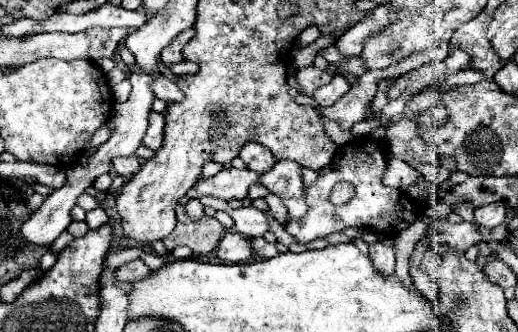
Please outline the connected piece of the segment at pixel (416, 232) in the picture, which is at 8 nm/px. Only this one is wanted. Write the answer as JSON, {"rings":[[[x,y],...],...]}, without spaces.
{"rings":[[[416,221],[412,223],[406,231],[402,231],[396,239],[394,239],[394,249],[396,249],[396,275],[400,275],[400,279],[404,281],[404,285],[412,285],[412,277],[408,273],[408,261],[412,255],[412,249],[416,245],[416,241],[424,235],[424,223]]]}

